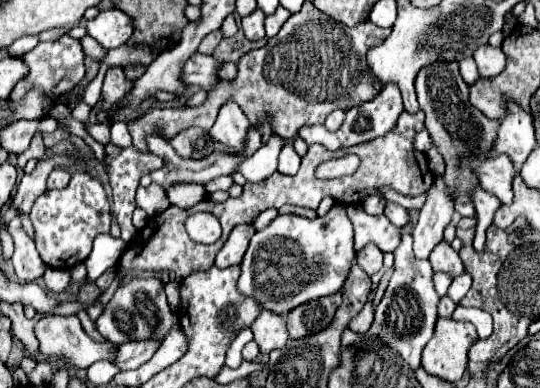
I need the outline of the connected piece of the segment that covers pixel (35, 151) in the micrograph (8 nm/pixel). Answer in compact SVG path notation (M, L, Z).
M35 134L33 136L33 140L31 140L31 146L25 150L25 152L21 152L19 154L19 158L17 158L17 164L19 164L19 168L23 168L31 158L37 158L37 160L41 160L41 158L45 158L45 146L43 146L43 134Z

